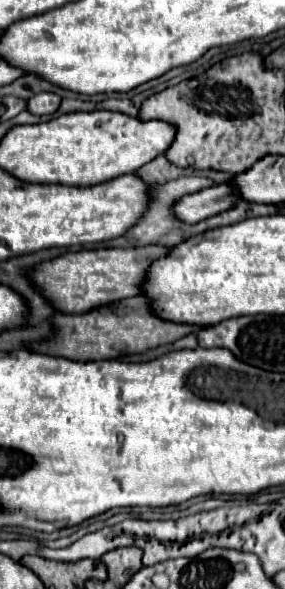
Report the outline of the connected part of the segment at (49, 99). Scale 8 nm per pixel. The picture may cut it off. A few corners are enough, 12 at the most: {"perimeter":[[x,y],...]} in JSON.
{"perimeter":[[39,93],[27,101],[31,115],[51,115],[61,99]]}

